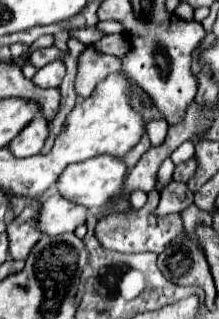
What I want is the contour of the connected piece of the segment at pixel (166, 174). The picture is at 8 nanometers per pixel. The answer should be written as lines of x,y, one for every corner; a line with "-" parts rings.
166,158
166,160
162,162
162,166
160,166
160,172
158,172
158,186
156,186
158,194
170,184
170,180
172,180
172,170
174,170
174,164
172,164
170,158

